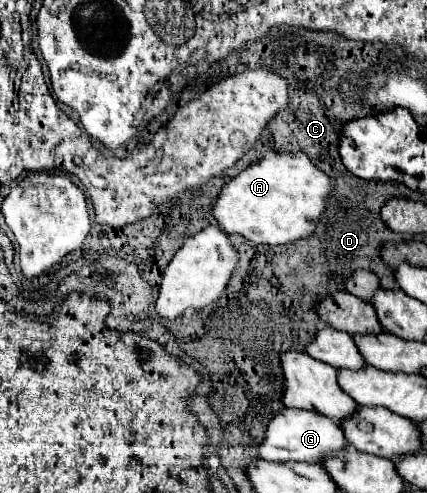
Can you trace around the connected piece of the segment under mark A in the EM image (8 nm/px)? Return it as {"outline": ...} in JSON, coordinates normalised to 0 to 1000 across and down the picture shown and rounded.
{"outline":[[[628,302],[614,323],[590,327],[571,347],[543,359],[492,432],[529,473],[553,473],[595,497],[670,497],[721,481],[768,420],[778,363],[745,347],[712,310],[651,310]]]}

